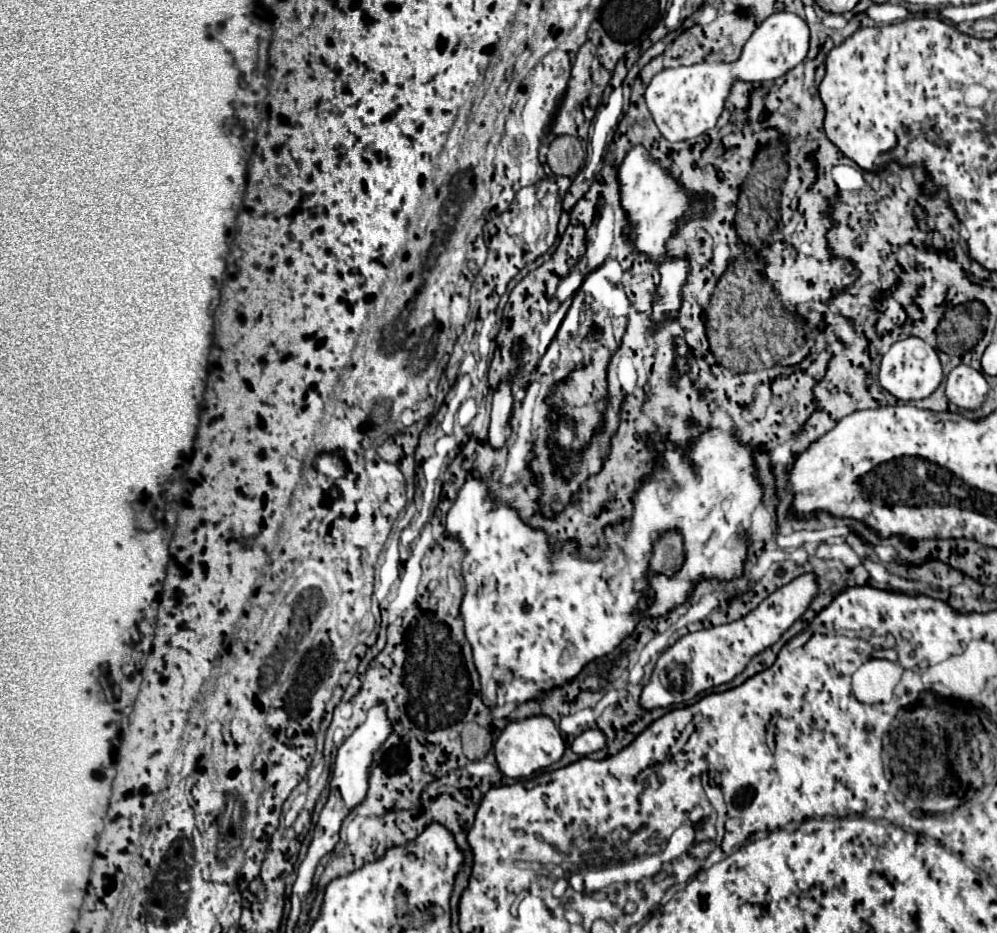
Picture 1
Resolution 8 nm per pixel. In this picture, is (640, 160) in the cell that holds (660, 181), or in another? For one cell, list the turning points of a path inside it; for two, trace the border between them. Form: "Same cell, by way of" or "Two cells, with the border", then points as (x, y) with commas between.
Same cell, by way of (651, 182)

